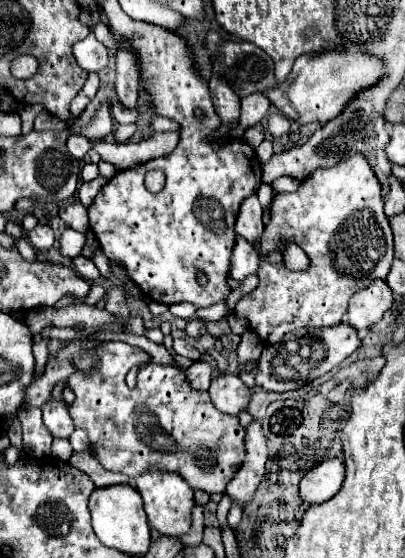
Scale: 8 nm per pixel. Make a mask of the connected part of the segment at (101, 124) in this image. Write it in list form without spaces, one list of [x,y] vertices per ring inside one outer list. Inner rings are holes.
[[[102,86],[96,94],[96,98],[88,104],[88,108],[76,118],[76,122],[70,122],[72,132],[88,138],[90,142],[104,140],[108,134],[112,134],[112,114],[110,104],[116,100],[116,88],[114,86]]]

